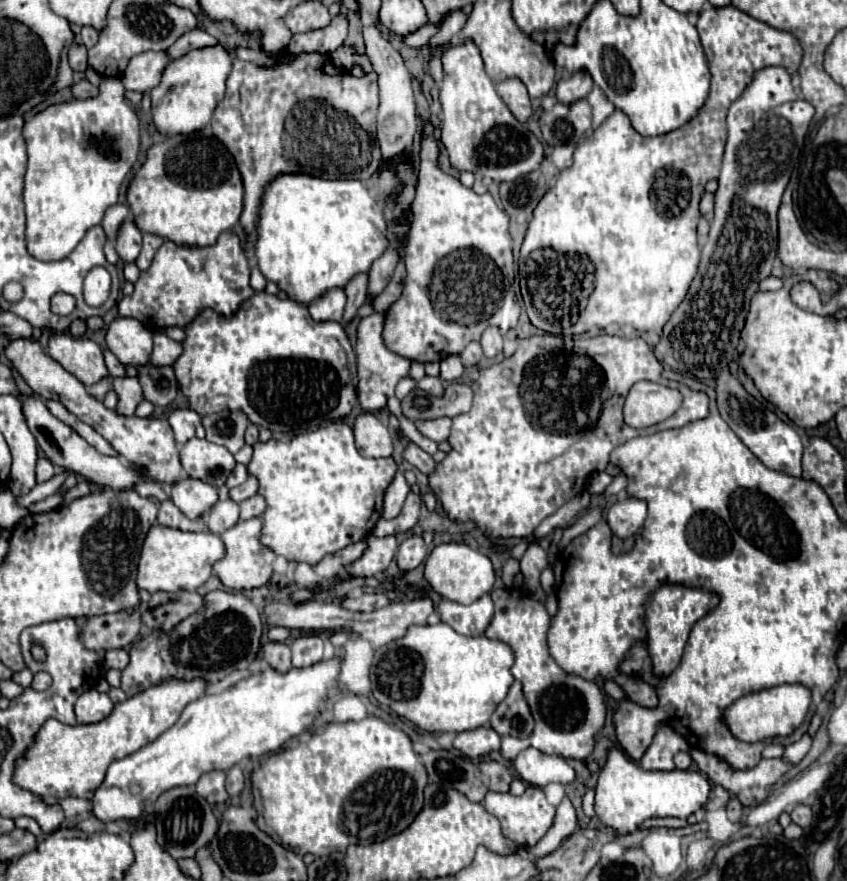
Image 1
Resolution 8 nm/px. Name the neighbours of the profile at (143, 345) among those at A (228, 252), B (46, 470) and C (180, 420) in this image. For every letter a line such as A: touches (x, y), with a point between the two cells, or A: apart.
A: touches (138, 320)
B: apart
C: apart

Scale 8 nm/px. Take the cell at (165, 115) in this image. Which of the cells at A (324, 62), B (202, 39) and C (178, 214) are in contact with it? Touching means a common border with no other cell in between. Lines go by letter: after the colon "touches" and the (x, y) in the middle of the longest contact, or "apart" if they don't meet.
A: touches (225, 91)
B: touches (192, 50)
C: touches (186, 133)

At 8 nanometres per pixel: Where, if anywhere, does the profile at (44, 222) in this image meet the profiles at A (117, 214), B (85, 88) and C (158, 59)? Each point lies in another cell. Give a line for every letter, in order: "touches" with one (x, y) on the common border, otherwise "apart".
A: touches (106, 211)
B: touches (90, 97)
C: touches (122, 83)

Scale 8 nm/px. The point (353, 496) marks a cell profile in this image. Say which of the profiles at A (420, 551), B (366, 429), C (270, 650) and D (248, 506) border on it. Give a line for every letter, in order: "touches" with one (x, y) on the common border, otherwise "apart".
A: apart
B: touches (360, 453)
C: apart
D: touches (264, 502)

